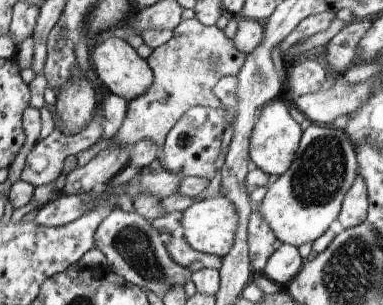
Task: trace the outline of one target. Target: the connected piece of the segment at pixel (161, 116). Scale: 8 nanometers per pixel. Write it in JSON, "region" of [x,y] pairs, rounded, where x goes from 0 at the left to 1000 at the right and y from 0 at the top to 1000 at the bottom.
{"region":[[[509,56],[475,66],[449,98],[449,128],[402,157],[384,193],[405,239],[402,279],[376,311],[334,334],[329,384],[308,436],[298,436],[298,449],[272,456],[256,475],[243,475],[198,511],[204,521],[198,554],[219,548],[235,521],[245,521],[245,508],[256,508],[287,475],[345,482],[371,459],[413,459],[420,485],[444,423],[499,351],[585,351],[554,292],[582,249],[616,249],[642,200],[642,180],[611,154],[608,128],[595,128],[564,79],[543,89],[527,82]]]}

